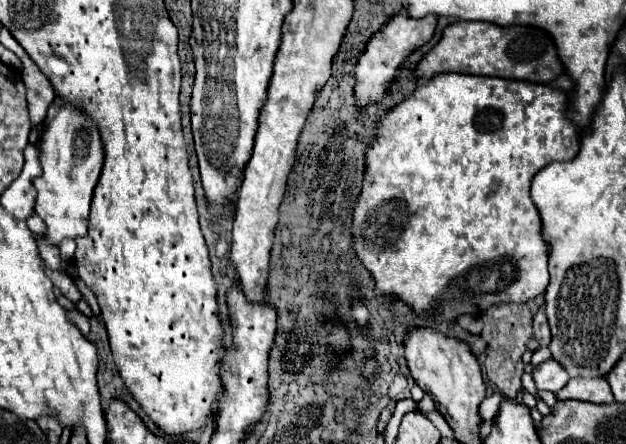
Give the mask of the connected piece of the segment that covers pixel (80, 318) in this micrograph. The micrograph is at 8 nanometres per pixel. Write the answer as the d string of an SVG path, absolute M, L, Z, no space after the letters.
M71 310L71 312L69 312L69 318L75 320L75 324L77 324L77 328L81 330L83 336L89 334L89 318L87 318L87 316L83 316L83 314L77 312L77 310Z

